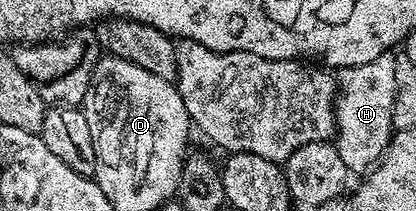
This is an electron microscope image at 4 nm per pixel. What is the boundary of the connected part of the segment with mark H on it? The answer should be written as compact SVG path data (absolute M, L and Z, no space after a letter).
M394 52L379 55L371 63L338 70L338 97L334 102L337 127L333 144L342 156L343 165L352 174L369 172L389 148L389 141L395 130L393 113L395 103L395 61Z

